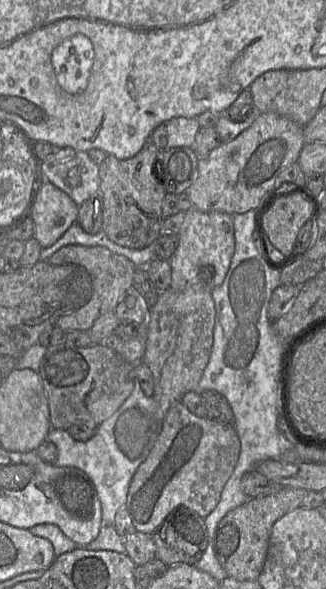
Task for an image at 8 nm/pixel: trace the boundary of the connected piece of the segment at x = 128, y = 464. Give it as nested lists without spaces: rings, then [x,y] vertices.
[[[135,377],[132,393],[110,418],[98,426],[96,434],[89,440],[75,440],[67,430],[53,428],[48,432],[47,440],[54,443],[58,450],[53,464],[78,468],[93,481],[102,507],[103,525],[112,526],[117,511],[125,507],[132,478],[150,453],[162,422],[157,419],[156,401],[144,394]]]

